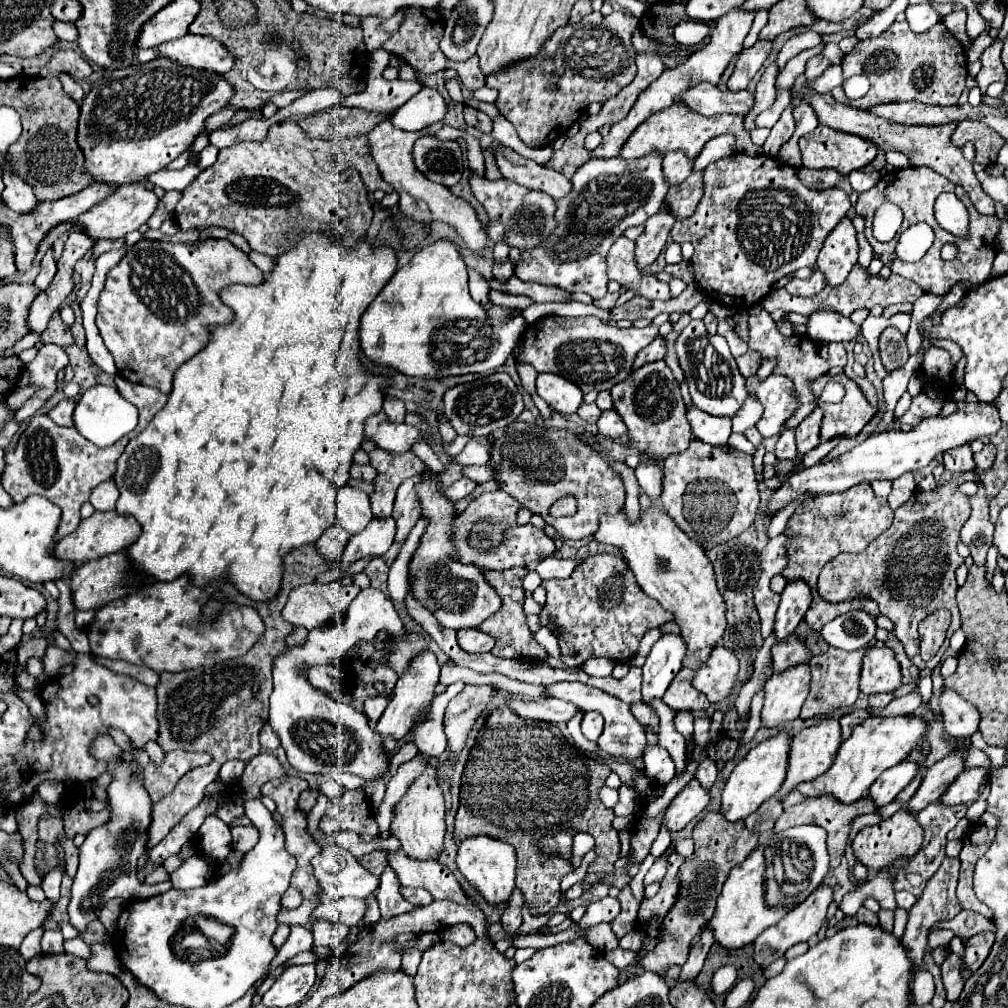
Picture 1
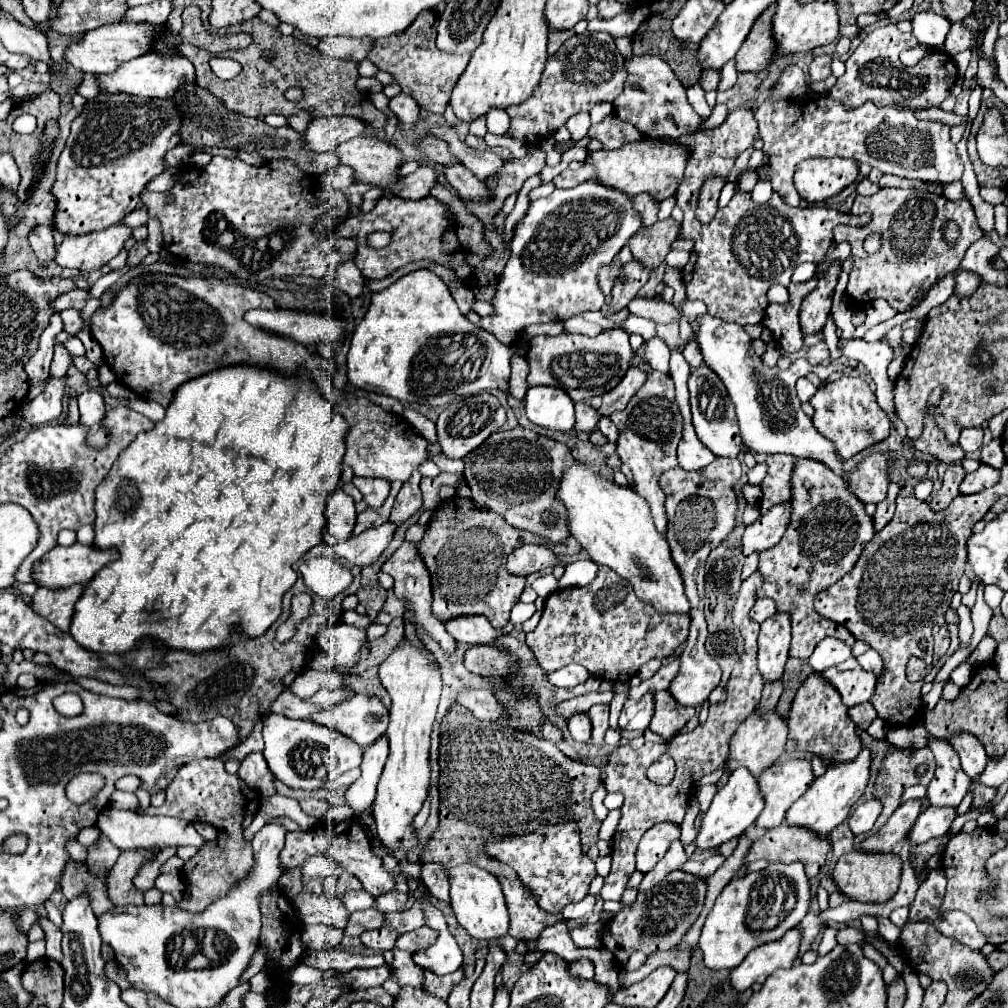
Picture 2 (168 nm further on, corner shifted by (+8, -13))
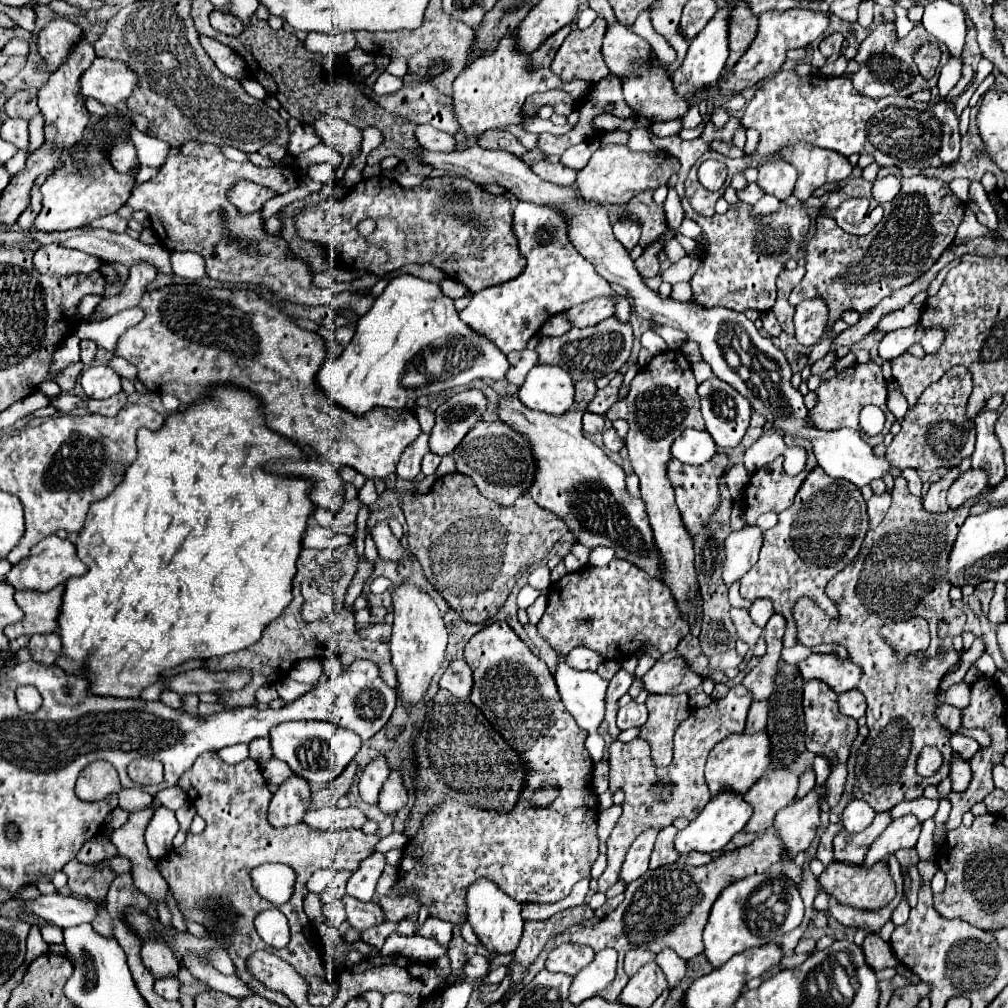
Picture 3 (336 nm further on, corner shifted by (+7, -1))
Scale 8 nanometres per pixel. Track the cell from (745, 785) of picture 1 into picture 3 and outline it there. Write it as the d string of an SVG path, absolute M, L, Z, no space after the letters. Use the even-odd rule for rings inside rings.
M719 790L709 804L703 808L703 812L685 828L677 834L675 846L681 856L685 856L689 850L699 850L699 852L719 852L725 848L725 844L745 828L753 814L753 806L743 800L743 794L737 794L735 790Z

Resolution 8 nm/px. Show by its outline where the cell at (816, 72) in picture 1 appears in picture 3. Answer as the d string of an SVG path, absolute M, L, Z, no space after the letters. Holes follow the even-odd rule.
M831 34L831 36L827 36L827 38L823 38L821 40L821 44L819 44L819 50L821 50L821 54L825 56L825 58L829 58L829 56L833 56L833 54L837 54L839 50L841 50L841 46L843 46L843 34Z

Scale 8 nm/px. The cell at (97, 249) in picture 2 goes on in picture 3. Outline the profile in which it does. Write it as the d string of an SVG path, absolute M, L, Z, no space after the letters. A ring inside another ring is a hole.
M49 244L41 246L35 252L33 258L37 270L43 274L57 274L57 276L69 276L69 274L87 274L93 270L99 270L103 264L101 258L75 250L75 248L65 248L59 244Z

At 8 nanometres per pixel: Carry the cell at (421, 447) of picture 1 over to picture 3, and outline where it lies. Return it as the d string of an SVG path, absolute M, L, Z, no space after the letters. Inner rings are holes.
M311 524L305 532L305 548L331 548L331 550L335 550L341 545L351 544L351 541L351 536L339 536L331 528L321 528L319 524Z

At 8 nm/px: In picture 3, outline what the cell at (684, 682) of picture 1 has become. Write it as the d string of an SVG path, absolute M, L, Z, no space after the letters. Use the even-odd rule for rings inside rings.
M649 694L647 698L649 720L641 728L641 738L651 742L651 762L655 768L665 768L673 762L673 738L675 728L691 714L689 696L659 696Z

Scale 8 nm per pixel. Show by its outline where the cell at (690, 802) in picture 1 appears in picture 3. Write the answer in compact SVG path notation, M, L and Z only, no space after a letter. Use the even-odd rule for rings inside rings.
M645 830L635 838L635 842L631 844L631 848L627 852L627 858L623 862L621 880L625 880L629 884L629 882L637 880L639 876L643 876L647 872L649 856L653 852L657 834L659 834L659 830Z

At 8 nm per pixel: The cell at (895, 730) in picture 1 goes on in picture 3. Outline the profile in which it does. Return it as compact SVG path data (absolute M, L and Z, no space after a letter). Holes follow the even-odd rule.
M815 786L807 796L795 798L789 806L777 812L775 828L781 842L785 844L785 858L795 858L797 852L803 852L813 842L819 822L821 808L819 800L827 796L827 788Z

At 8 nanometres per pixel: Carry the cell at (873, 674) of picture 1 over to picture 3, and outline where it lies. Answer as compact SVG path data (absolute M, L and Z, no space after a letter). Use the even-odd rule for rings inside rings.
M811 654L805 662L797 664L803 680L823 680L837 694L853 690L861 680L861 668L847 656L841 660L837 654Z

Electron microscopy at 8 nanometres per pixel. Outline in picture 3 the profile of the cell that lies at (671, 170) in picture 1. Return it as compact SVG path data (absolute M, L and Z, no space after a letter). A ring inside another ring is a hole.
M619 218L613 222L613 230L615 230L615 236L617 240L621 240L621 244L631 250L637 242L639 242L639 236L641 236L641 226L635 222L635 220L627 220L627 218Z

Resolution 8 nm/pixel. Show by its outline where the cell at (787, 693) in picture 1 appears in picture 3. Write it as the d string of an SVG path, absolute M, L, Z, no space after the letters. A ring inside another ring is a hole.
M759 730L755 734L745 734L745 732L729 734L709 752L705 780L711 794L715 794L721 788L731 788L737 790L739 794L745 794L745 790L749 790L749 786L753 786L753 782L757 782L757 778L761 778L761 774L769 766L771 766L771 738L767 730Z

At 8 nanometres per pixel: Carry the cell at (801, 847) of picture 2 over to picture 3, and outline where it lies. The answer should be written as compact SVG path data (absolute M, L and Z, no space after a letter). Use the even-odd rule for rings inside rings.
M771 826L765 832L759 832L751 844L743 848L735 848L733 852L721 852L709 864L689 866L683 860L677 860L669 866L647 870L641 878L633 880L629 884L629 890L625 888L625 900L611 914L607 914L601 922L597 922L591 928L581 926L571 936L571 942L575 944L587 944L593 950L615 948L619 952L617 976L603 992L599 992L599 996L605 996L609 1002L613 1002L621 994L623 956L627 950L643 948L643 950L653 950L657 954L663 948L671 948L683 960L689 960L701 954L703 952L701 930L705 928L709 910L717 900L717 896L721 894L721 890L735 880L765 872L771 864L779 862L783 856L785 856L785 848L781 846L775 826Z

